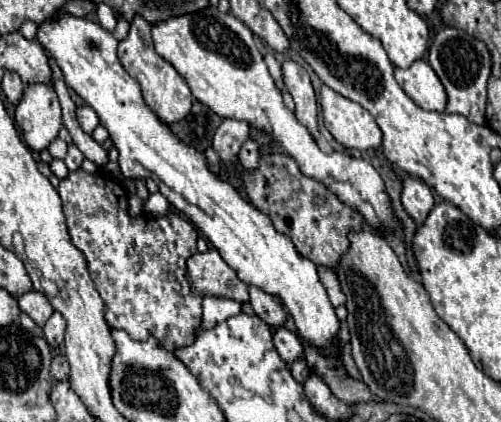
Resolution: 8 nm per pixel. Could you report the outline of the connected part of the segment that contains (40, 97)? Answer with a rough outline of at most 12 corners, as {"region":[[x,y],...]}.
{"region":[[26,83],[16,123],[42,151],[62,127],[48,83]]}

